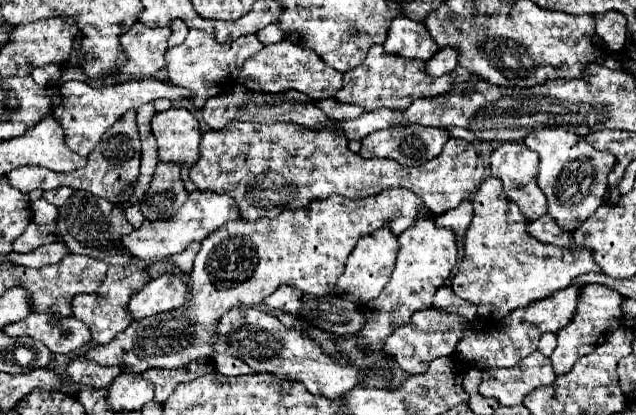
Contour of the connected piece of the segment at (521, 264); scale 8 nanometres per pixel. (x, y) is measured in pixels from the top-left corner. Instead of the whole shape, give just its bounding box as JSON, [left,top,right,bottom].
[451,176,601,322]

